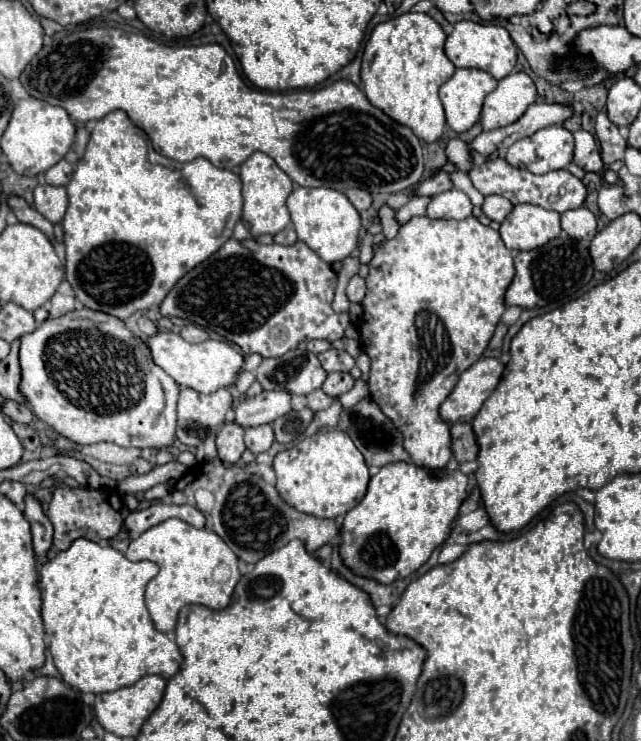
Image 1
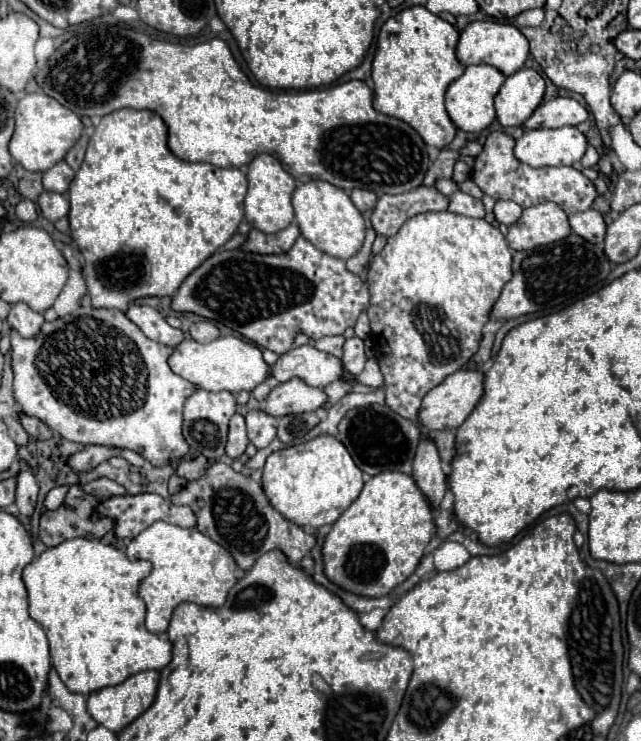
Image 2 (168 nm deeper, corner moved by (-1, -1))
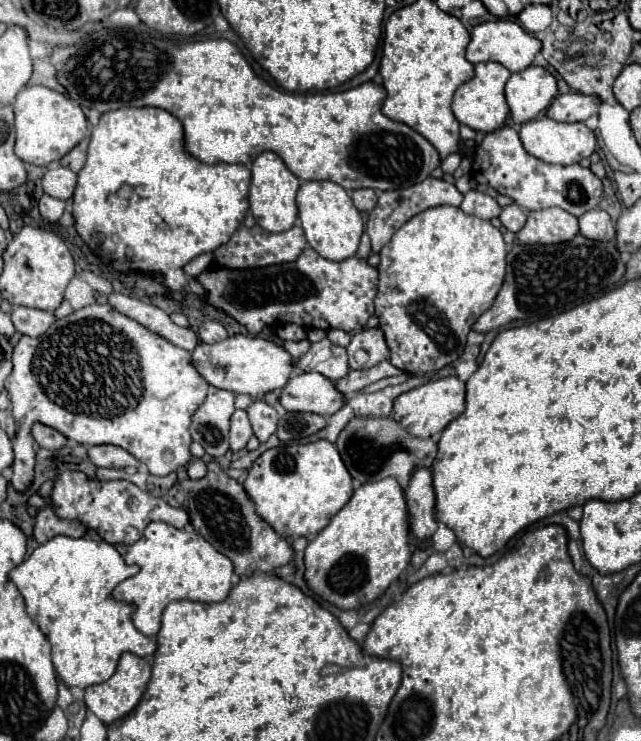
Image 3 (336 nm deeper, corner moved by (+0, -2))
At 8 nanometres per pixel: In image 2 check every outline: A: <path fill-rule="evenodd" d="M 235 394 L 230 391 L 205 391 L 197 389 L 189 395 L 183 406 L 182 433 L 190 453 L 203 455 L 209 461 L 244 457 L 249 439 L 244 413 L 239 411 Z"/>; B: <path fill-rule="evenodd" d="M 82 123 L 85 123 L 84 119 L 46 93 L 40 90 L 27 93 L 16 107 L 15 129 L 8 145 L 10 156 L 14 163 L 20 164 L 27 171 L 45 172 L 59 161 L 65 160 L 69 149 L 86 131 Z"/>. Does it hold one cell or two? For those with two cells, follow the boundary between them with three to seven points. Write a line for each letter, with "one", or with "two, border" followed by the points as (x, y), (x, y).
A: two, border (238, 411), (228, 421), (224, 446), (225, 456)
B: one

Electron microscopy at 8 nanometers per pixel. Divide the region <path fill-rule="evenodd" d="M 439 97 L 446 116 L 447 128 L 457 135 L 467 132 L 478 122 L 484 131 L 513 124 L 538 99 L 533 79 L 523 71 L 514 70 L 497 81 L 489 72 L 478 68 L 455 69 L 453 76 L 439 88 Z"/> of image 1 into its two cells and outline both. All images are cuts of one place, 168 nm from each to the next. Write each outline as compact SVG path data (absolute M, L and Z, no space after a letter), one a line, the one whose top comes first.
M478 68L455 69L453 76L439 88L447 128L457 135L480 123L483 103L498 81Z
M514 70L498 81L497 87L489 93L483 103L480 124L484 131L495 130L513 124L527 111L527 107L538 99L538 91L533 79L523 71Z

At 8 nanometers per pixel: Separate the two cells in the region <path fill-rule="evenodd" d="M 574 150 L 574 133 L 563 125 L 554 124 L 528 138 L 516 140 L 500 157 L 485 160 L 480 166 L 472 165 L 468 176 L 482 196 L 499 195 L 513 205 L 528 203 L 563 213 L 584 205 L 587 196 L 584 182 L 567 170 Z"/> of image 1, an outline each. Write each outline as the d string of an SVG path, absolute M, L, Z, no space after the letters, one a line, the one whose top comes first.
M554 124L528 138L516 140L502 156L514 168L540 175L567 169L573 160L574 150L574 133L563 125Z
M501 155L494 160L485 160L480 166L472 165L468 171L469 179L482 196L499 195L507 198L511 204L534 204L563 213L574 210L585 203L587 190L584 182L573 176L567 169L554 170L546 174L532 174L529 170L514 168Z

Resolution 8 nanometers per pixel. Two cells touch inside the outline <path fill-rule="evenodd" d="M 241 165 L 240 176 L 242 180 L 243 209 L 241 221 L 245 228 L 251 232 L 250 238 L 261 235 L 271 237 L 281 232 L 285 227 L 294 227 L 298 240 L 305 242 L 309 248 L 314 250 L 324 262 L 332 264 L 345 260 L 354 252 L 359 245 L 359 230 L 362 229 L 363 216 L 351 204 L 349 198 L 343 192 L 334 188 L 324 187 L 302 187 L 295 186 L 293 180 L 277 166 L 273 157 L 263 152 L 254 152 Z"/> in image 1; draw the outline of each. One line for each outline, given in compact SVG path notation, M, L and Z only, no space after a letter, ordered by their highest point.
M254 152L241 165L243 209L241 221L251 232L250 238L261 235L271 237L291 225L290 212L286 205L289 194L293 192L293 180L277 166L273 157L263 152Z
M295 186L286 205L297 239L305 242L324 262L333 265L334 262L343 261L359 245L359 230L364 218L345 193L334 188Z

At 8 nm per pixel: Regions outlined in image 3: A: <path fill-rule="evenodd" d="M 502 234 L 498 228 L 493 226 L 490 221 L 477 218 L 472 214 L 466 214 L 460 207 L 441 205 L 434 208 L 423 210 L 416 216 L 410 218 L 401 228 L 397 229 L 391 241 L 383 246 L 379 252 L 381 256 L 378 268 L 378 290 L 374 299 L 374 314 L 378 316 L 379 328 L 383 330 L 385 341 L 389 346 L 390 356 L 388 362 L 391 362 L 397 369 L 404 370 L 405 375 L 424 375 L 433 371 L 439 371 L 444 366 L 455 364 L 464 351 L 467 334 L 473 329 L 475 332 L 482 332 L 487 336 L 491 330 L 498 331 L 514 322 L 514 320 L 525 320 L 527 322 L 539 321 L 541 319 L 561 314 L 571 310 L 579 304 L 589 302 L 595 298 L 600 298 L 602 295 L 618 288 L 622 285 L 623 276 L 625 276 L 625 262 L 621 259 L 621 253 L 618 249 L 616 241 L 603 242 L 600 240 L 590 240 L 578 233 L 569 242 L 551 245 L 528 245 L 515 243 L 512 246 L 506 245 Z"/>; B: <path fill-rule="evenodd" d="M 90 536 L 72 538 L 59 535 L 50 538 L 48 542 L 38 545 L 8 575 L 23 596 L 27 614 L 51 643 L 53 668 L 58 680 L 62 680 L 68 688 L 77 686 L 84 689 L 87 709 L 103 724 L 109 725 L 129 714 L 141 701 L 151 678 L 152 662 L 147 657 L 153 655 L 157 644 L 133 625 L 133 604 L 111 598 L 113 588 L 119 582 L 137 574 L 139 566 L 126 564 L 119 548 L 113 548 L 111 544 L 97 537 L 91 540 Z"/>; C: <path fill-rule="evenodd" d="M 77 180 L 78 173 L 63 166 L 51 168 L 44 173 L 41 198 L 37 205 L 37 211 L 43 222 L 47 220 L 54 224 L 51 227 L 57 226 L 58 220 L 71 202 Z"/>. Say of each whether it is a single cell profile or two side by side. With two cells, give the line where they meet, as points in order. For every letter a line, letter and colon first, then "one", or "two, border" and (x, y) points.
A: two, border (508, 248), (502, 284), (492, 303), (472, 324), (472, 328)
B: two, border (146, 657), (125, 651), (118, 658), (114, 672), (107, 679), (83, 688)
C: two, border (42, 192), (62, 199), (67, 203)

